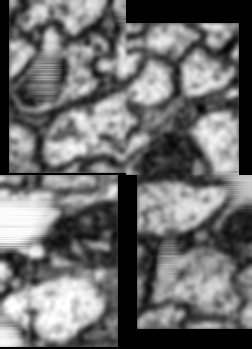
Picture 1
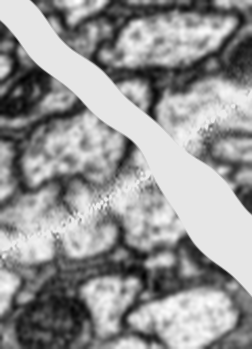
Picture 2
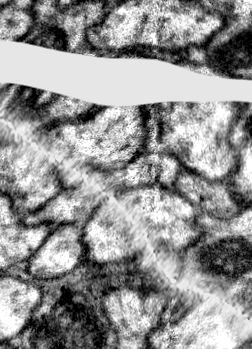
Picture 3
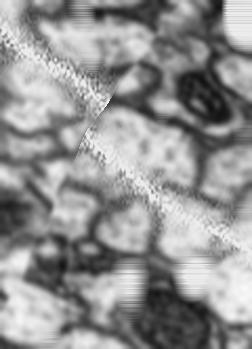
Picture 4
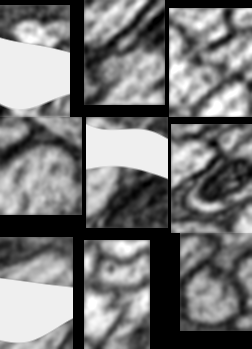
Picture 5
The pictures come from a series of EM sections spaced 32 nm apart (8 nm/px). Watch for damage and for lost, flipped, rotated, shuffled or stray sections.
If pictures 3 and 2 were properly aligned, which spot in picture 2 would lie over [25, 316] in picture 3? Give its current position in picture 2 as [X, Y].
[10, 302]

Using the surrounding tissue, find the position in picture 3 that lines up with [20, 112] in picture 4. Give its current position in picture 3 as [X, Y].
[219, 153]

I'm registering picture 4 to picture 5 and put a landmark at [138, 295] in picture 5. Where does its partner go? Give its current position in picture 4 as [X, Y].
[12, 169]

